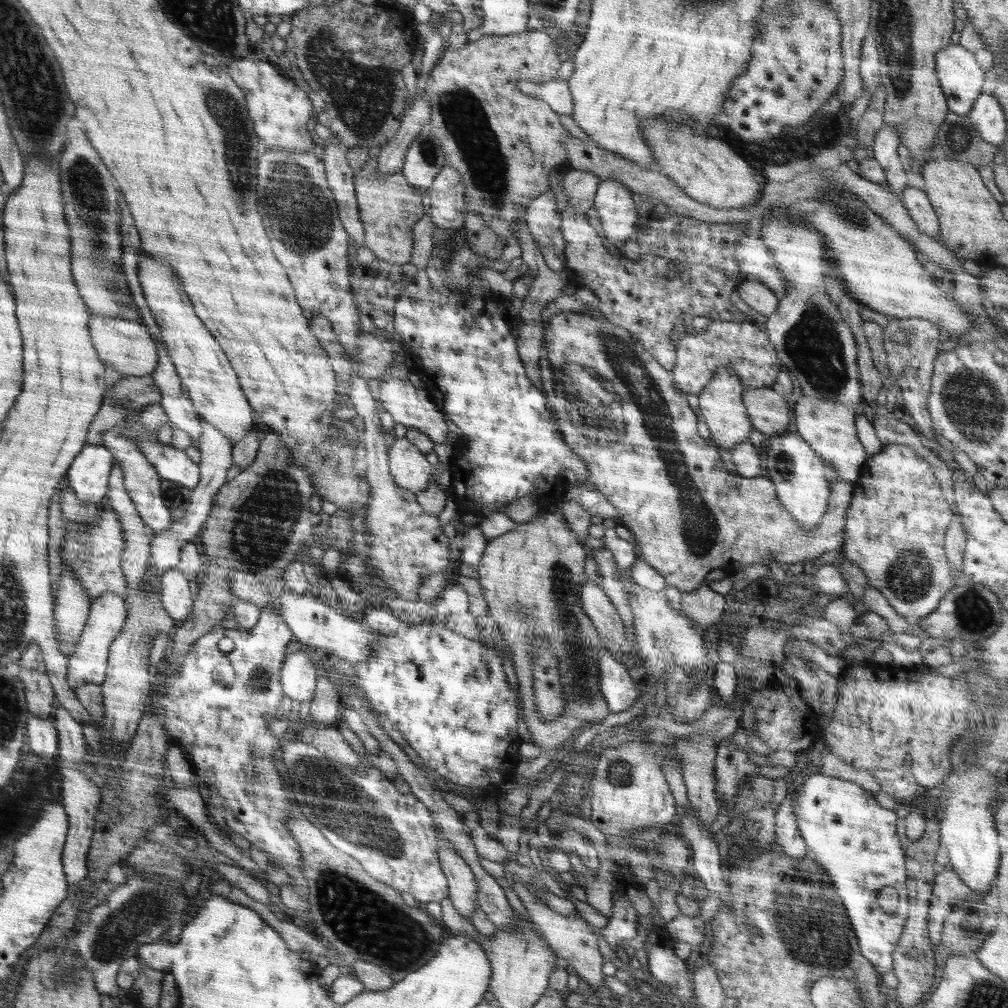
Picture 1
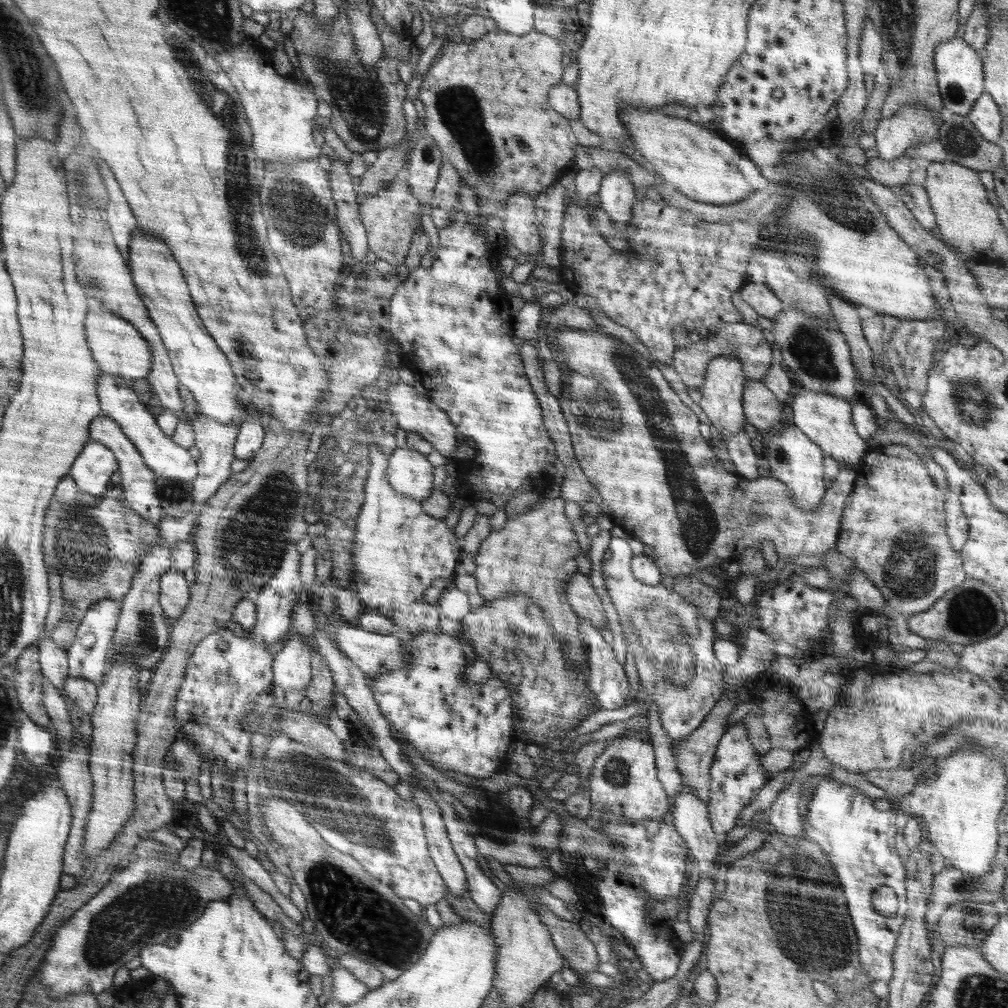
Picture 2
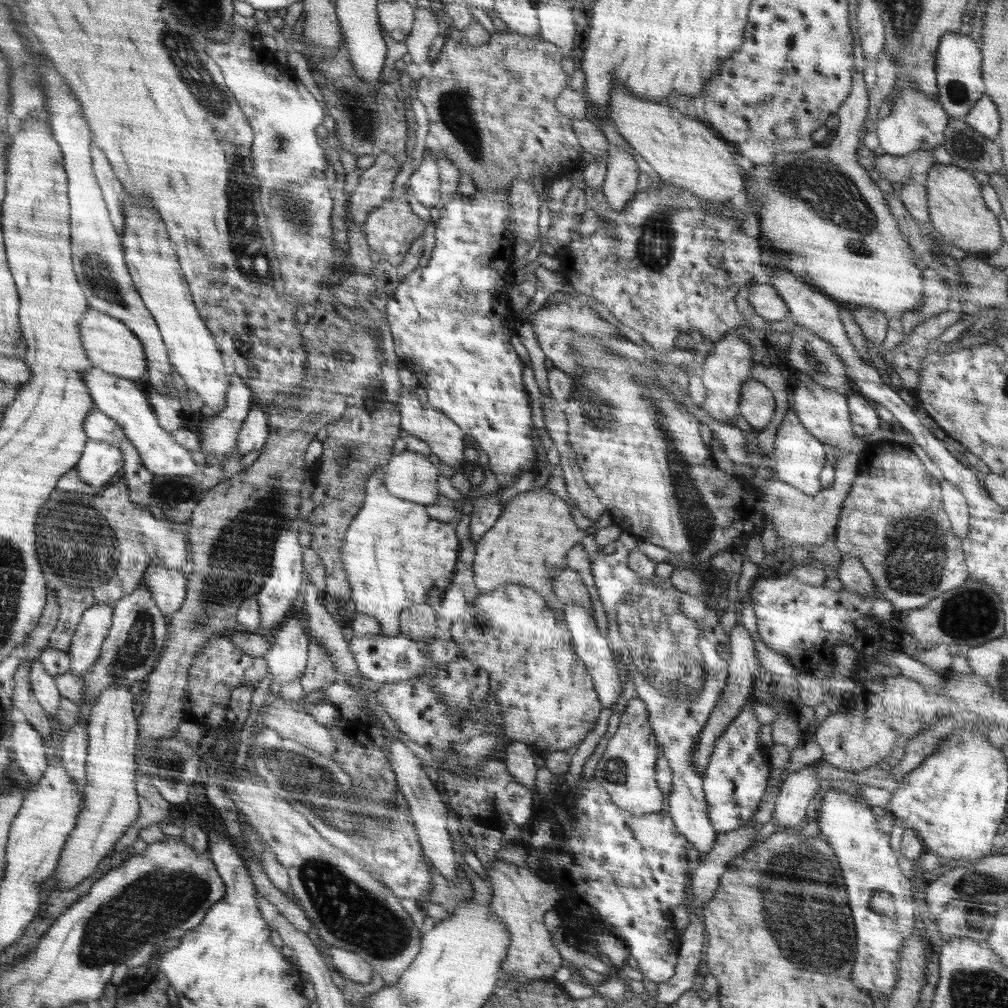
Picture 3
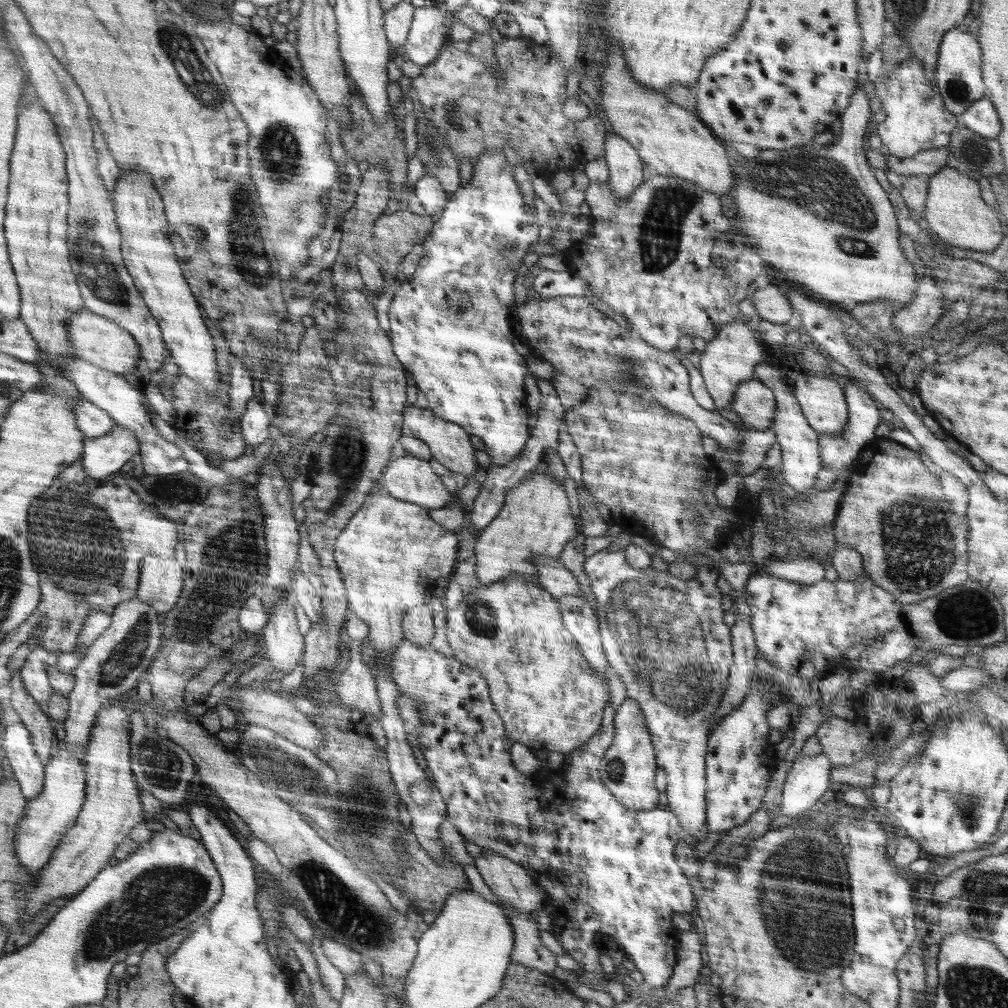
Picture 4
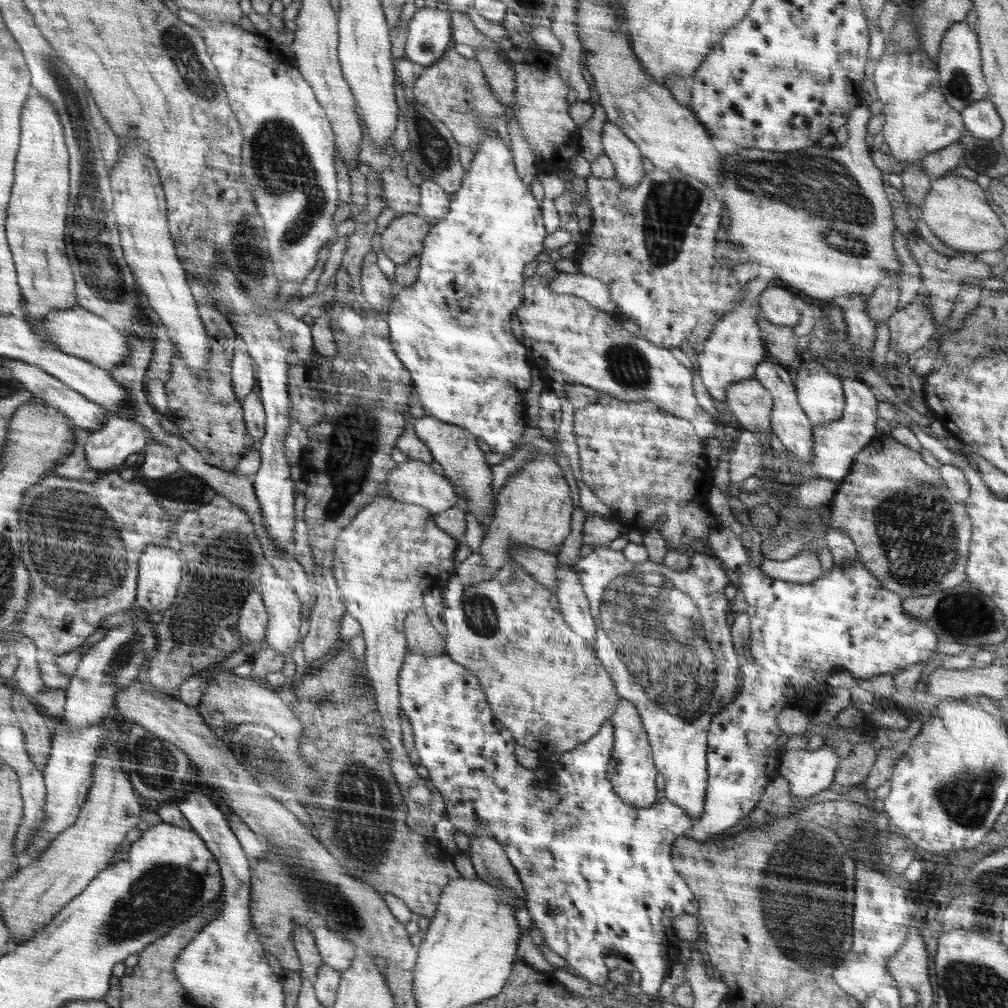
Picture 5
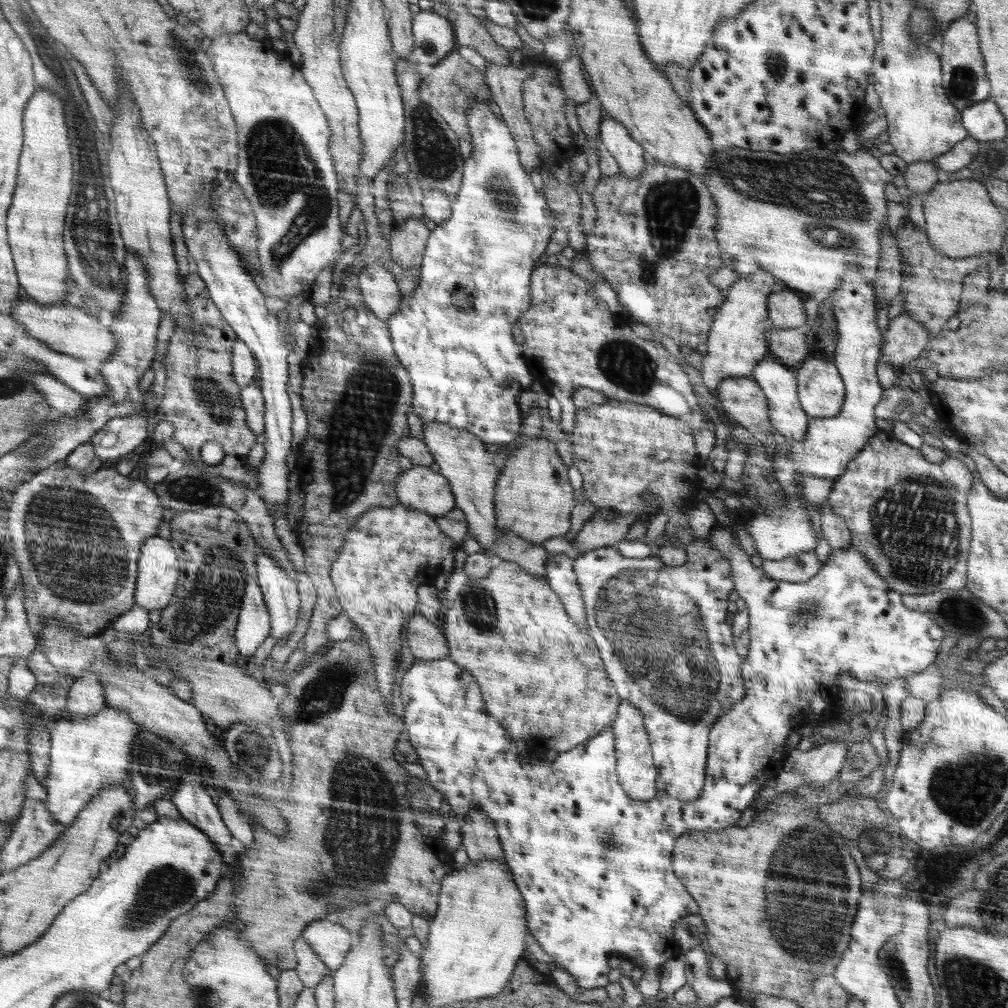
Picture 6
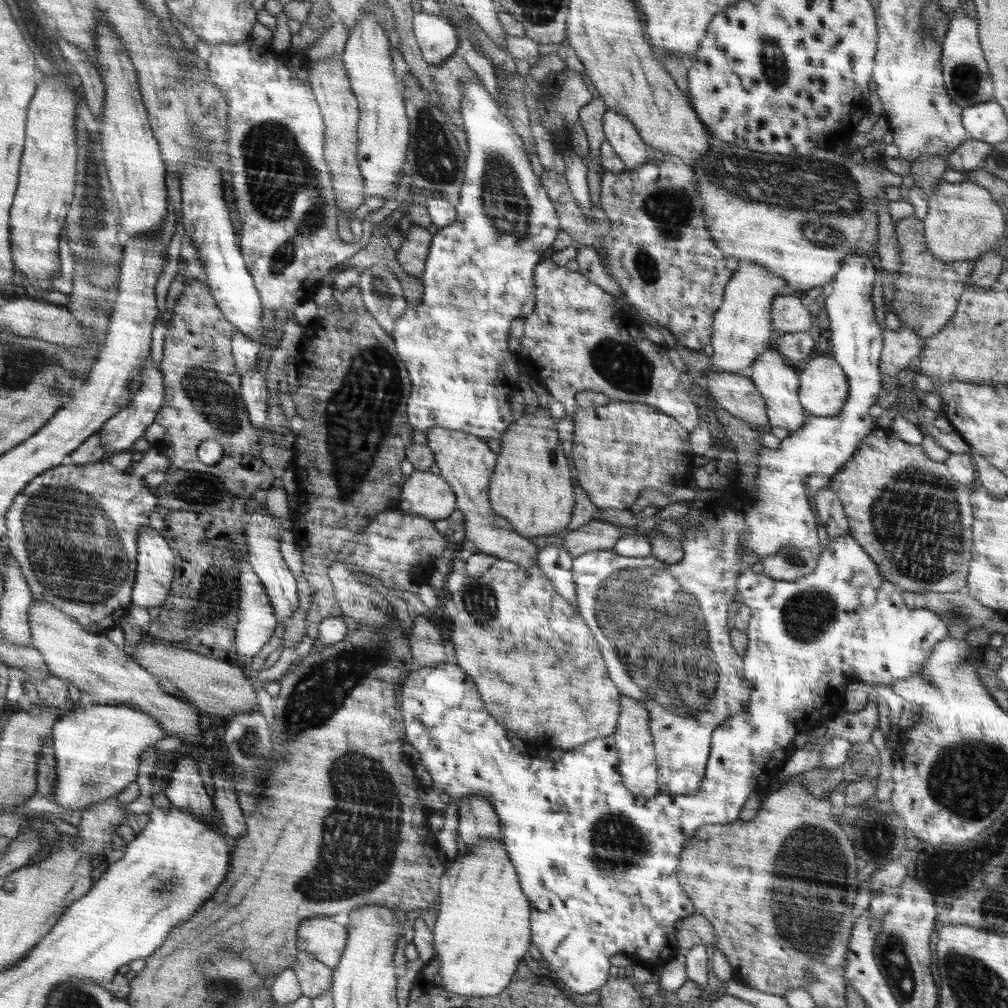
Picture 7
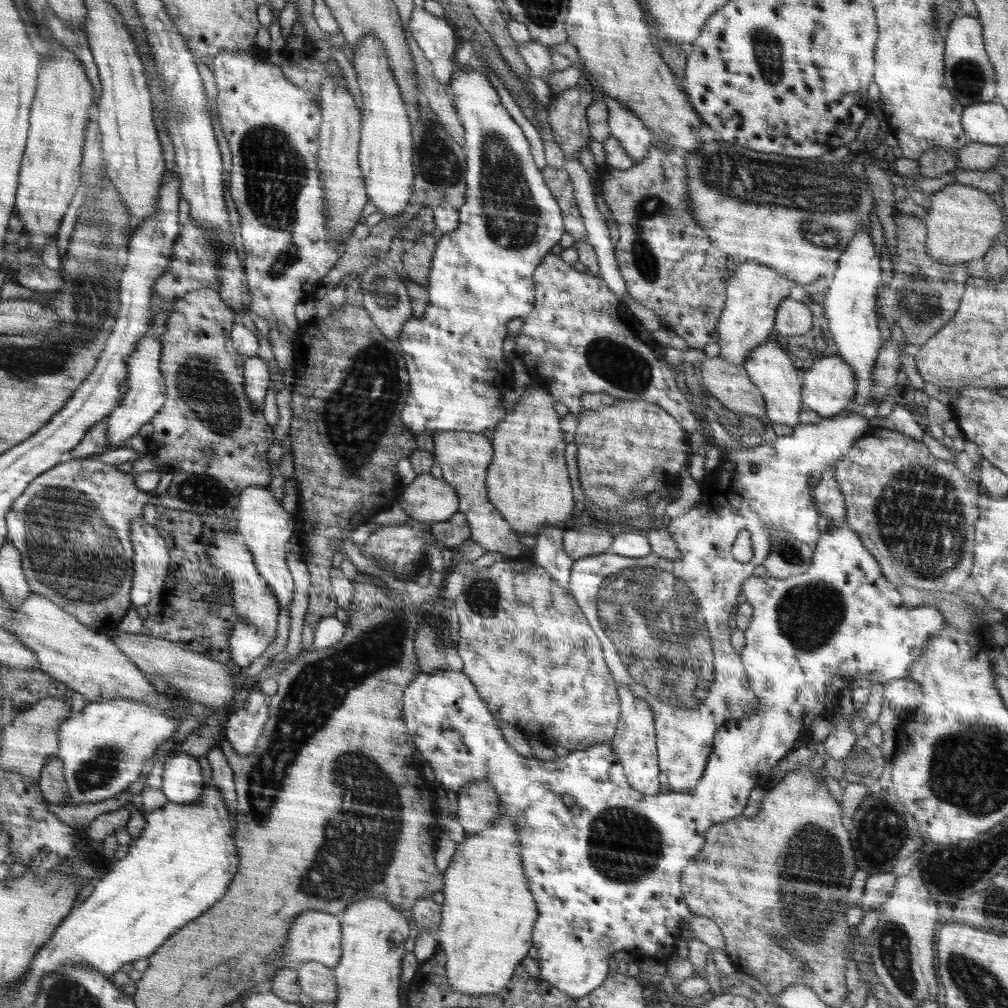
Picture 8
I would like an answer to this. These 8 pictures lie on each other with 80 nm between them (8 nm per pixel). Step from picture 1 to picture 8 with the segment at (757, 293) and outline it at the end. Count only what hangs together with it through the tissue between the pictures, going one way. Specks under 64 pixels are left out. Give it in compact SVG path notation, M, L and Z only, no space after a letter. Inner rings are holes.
M785 298L776 309L775 336L783 340L806 334L813 328L814 313L815 311L811 310L802 300Z

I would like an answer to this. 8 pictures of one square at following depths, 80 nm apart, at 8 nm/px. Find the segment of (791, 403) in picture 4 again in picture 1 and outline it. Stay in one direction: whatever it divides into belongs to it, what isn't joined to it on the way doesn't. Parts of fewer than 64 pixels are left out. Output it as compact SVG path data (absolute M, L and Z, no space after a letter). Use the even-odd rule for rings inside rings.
M784 432L768 441L768 448L763 453L767 462L768 478L774 481L779 501L788 512L809 533L816 528L822 515L827 511L831 484L824 476L825 464L816 456L816 452L804 442L797 432Z

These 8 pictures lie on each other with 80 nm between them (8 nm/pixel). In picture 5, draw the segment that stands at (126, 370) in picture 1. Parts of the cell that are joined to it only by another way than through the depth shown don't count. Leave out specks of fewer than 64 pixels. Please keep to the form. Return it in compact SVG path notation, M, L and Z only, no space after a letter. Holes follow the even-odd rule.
M79 305L60 310L60 312L52 312L46 320L42 320L42 324L30 322L23 309L20 315L32 328L32 331L43 340L48 341L48 344L53 348L69 355L76 355L78 358L87 360L108 372L112 370L112 367L123 363L130 353L131 346L128 345L128 336L123 330L116 329L110 322L106 322L104 317L89 312Z

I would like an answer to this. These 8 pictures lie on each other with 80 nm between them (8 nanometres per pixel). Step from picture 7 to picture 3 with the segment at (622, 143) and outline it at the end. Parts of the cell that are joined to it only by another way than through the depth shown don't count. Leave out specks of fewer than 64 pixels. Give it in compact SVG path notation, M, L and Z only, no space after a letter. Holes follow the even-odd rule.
M620 146L607 150L607 173L601 186L611 209L621 211L638 192L638 165L632 154Z

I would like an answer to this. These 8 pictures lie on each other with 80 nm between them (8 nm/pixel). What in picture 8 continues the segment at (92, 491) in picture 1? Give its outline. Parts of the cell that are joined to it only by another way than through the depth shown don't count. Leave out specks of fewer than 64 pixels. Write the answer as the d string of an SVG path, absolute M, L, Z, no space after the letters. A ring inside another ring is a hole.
M152 328L139 342L141 342L139 348L130 356L130 362L128 362L128 376L126 376L128 390L122 396L122 402L108 417L109 448L114 448L116 444L122 446L122 442L136 436L142 424L151 422L151 418L162 408L166 398L167 389L159 367L161 361L160 352L162 351L161 340L156 338L156 331Z

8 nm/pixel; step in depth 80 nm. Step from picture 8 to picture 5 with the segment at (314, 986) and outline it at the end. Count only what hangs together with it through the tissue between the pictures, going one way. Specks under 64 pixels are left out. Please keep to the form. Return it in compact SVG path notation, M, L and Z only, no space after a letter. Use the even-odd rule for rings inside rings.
M294 924L292 932L294 933L294 944L298 950L299 960L302 961L302 968L299 970L302 979L314 981L323 965L314 943L314 936L304 925Z

